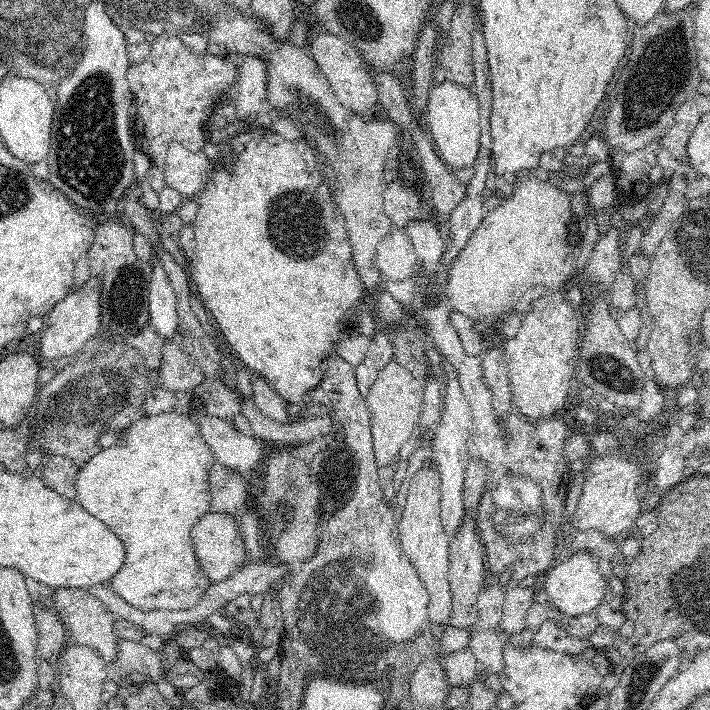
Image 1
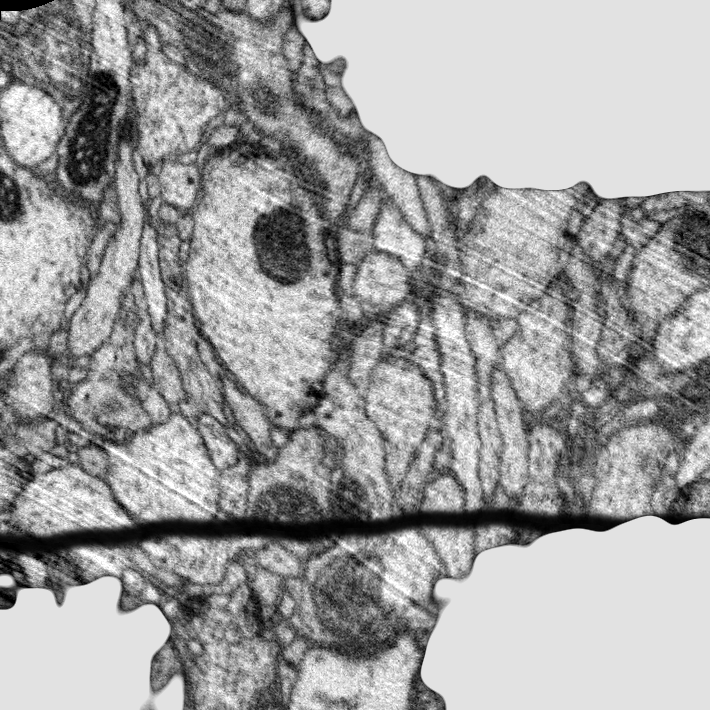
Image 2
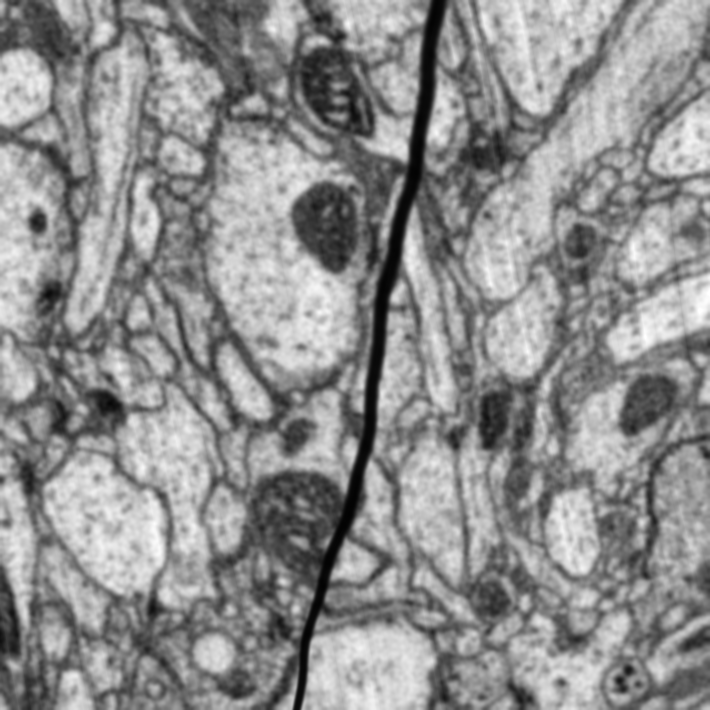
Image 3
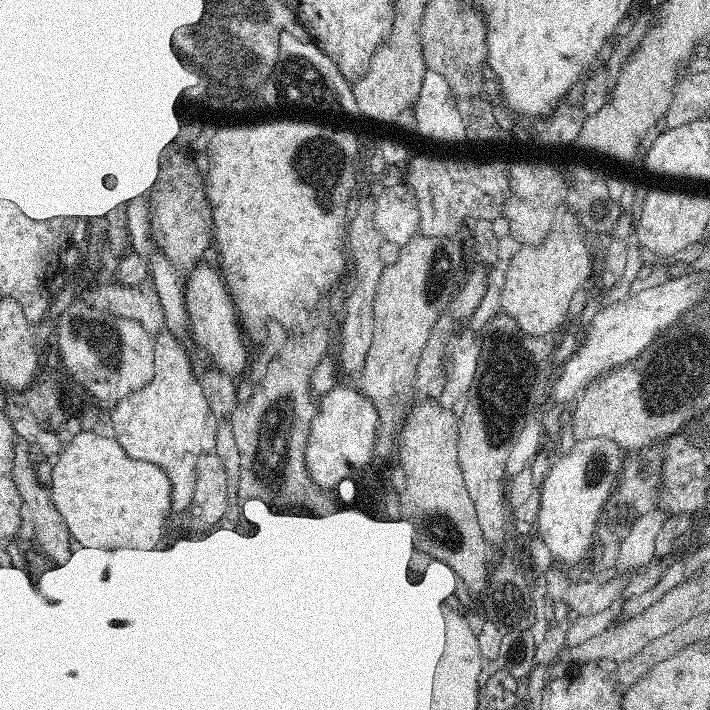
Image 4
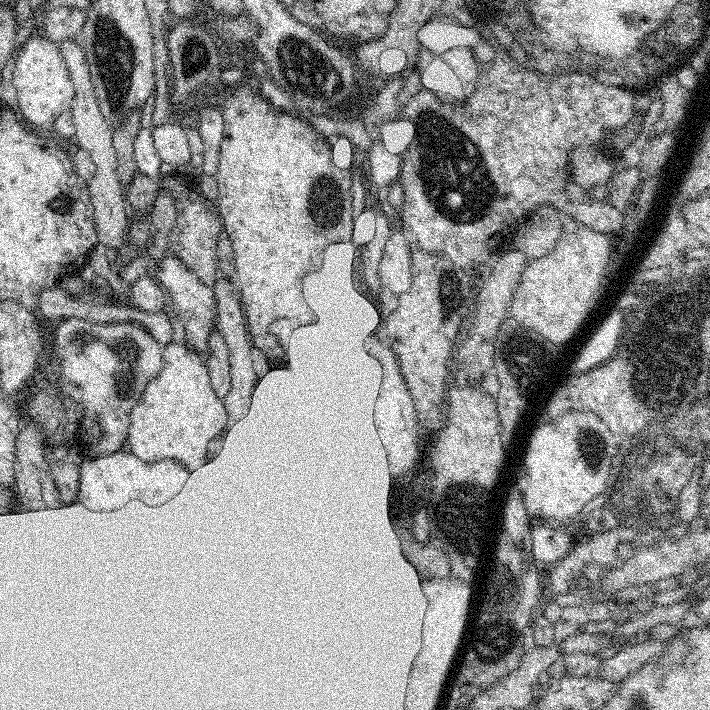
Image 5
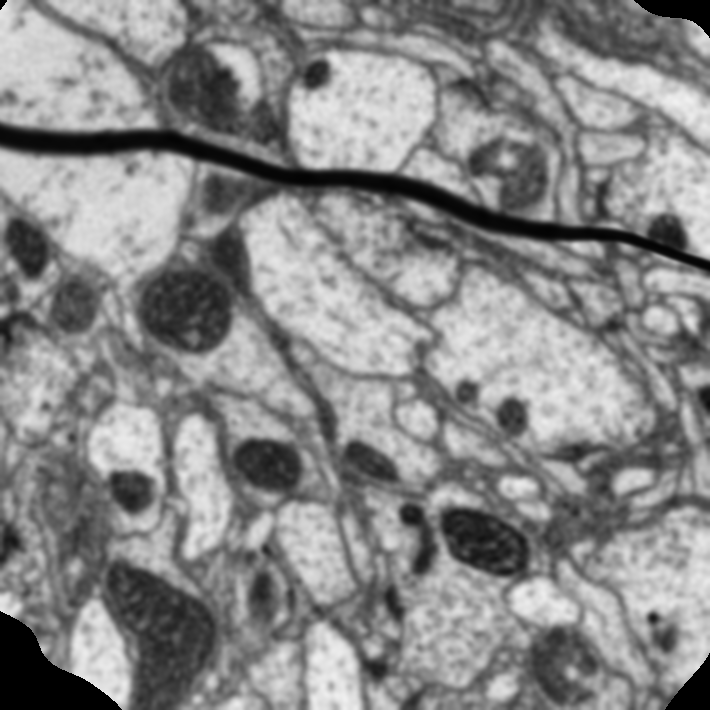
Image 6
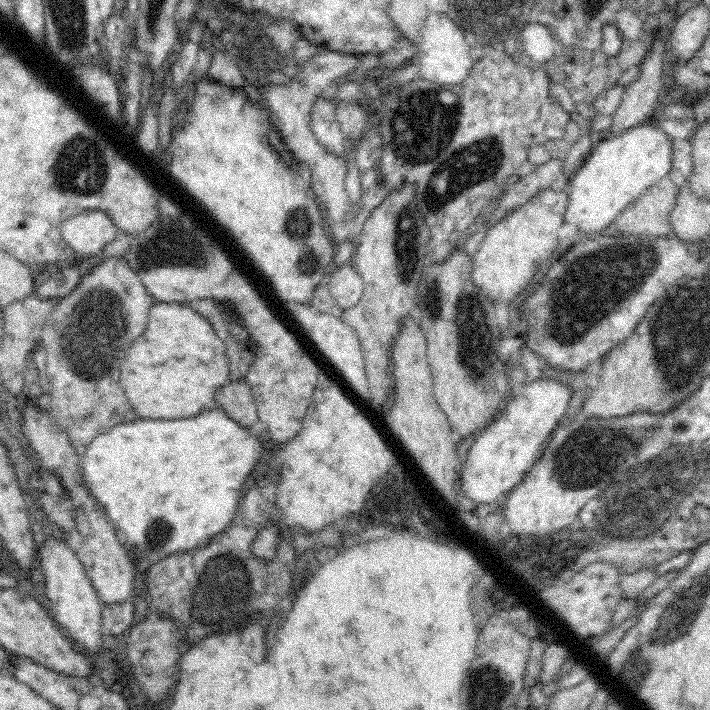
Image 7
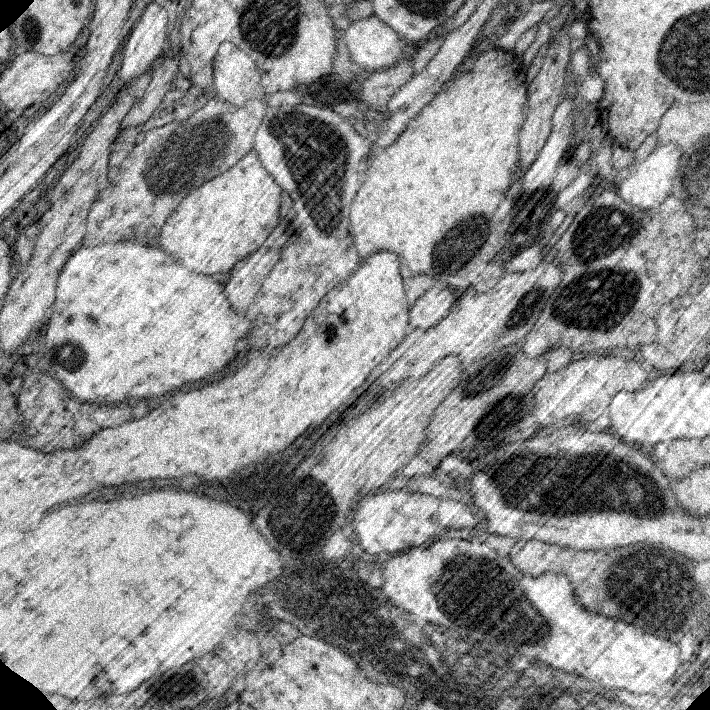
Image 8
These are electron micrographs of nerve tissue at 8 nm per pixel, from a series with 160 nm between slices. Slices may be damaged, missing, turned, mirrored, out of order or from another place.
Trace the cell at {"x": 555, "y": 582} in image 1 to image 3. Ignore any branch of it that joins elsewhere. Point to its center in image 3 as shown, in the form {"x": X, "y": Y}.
{"x": 573, "y": 538}

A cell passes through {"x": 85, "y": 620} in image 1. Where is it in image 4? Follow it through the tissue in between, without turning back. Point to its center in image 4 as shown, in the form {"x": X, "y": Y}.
{"x": 51, "y": 529}

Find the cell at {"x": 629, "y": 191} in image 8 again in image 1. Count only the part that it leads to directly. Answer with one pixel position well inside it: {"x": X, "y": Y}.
{"x": 454, "y": 114}

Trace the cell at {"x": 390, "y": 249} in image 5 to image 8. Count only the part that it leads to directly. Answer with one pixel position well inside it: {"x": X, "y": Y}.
{"x": 434, "y": 306}

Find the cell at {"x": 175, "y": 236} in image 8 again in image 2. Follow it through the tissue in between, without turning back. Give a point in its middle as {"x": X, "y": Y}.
{"x": 165, "y": 483}

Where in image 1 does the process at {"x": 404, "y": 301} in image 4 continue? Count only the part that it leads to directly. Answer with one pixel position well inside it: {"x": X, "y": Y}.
{"x": 396, "y": 403}

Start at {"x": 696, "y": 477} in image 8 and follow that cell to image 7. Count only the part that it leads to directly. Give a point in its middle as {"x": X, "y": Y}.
{"x": 692, "y": 218}

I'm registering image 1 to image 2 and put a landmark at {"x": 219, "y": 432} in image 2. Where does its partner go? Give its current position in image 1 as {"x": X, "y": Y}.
{"x": 219, "y": 405}

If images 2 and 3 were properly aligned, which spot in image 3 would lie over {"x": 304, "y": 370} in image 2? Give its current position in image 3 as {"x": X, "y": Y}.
{"x": 331, "y": 358}

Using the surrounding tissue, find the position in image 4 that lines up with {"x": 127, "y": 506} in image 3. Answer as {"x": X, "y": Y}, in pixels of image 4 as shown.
{"x": 120, "y": 490}

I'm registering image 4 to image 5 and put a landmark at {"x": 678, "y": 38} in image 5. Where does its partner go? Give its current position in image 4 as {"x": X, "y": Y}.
{"x": 626, "y": 56}

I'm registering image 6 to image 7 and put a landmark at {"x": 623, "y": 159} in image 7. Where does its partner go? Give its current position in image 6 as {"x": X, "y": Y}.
{"x": 349, "y": 693}

